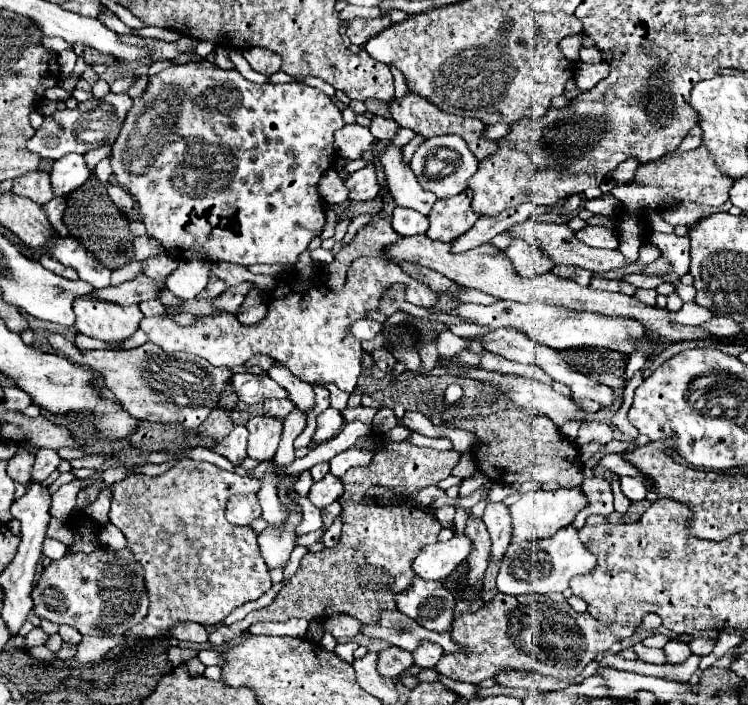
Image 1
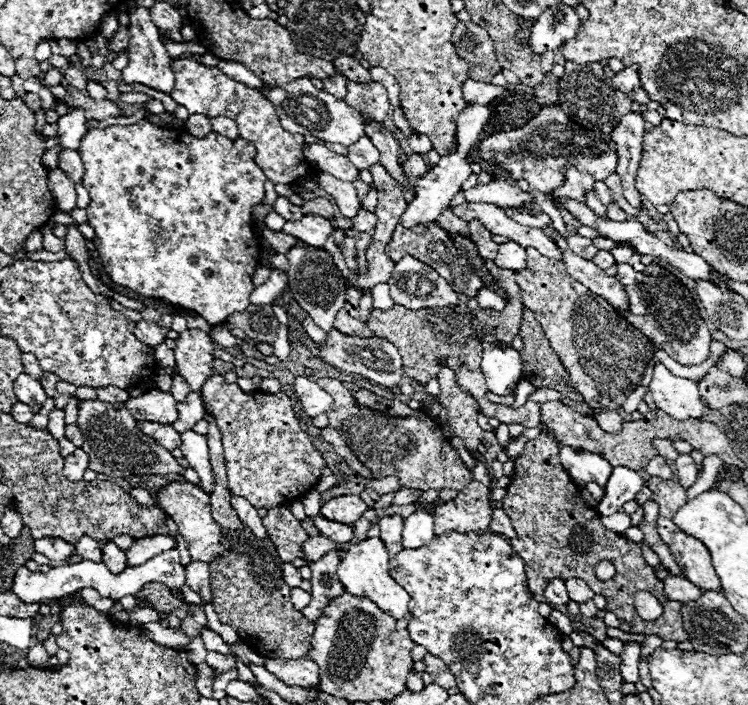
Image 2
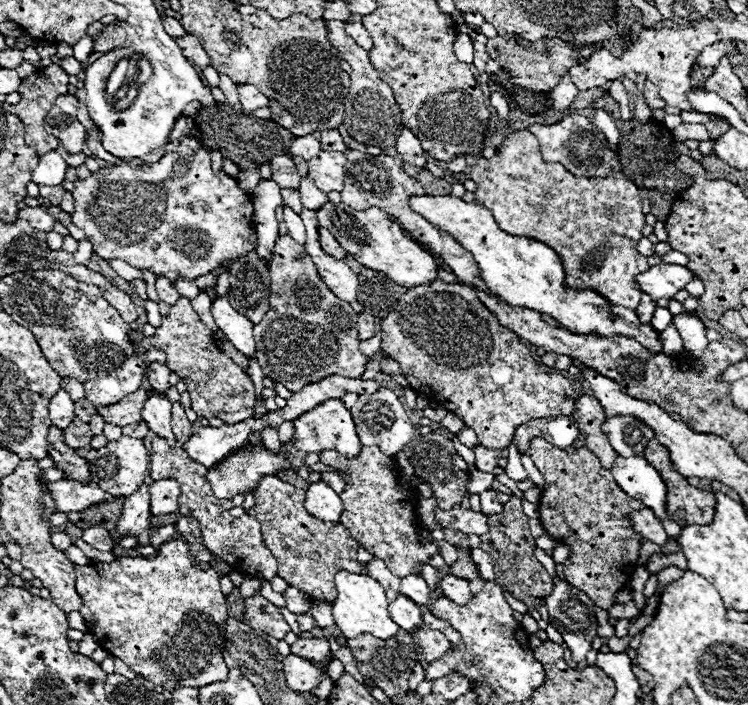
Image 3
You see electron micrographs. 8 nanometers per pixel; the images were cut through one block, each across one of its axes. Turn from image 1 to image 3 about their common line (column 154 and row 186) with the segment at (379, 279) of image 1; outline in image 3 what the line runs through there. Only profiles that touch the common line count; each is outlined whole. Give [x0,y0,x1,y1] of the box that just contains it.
[308,150,344,192]

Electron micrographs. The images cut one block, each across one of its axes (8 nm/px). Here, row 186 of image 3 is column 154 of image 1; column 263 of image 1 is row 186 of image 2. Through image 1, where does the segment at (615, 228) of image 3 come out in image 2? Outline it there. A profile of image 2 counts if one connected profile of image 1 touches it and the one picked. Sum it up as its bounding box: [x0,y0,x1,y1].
[548,168,610,220]

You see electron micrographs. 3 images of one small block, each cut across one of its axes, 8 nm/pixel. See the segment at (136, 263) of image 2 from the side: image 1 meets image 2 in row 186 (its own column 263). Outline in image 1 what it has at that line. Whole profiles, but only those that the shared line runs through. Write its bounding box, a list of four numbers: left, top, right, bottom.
[112,60,344,266]

